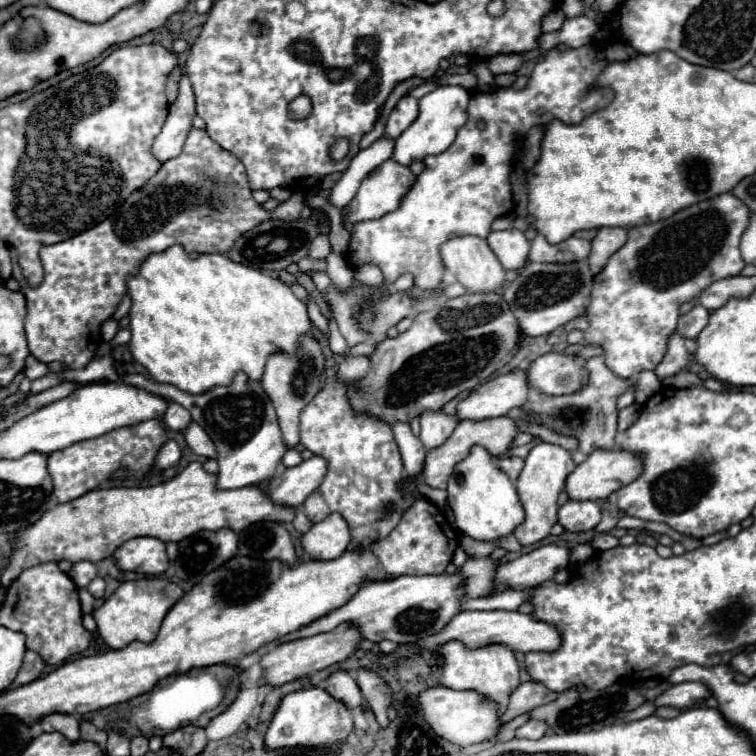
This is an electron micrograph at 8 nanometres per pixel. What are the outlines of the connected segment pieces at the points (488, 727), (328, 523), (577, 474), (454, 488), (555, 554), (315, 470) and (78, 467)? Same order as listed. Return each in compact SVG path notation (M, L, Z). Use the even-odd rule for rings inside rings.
M439 685L439 687L423 691L419 701L423 705L425 719L433 727L433 731L455 745L473 745L481 741L493 741L499 729L503 727L499 717L499 705L477 691L455 691L455 689Z
M331 513L315 523L301 539L311 559L335 559L351 543L351 529L341 513Z
M595 449L581 465L575 467L575 471L567 477L567 495L569 499L575 501L585 501L585 499L607 499L613 491L621 489L623 485L629 485L631 481L635 481L635 477L639 477L639 473L643 473L643 455L639 453L631 453L625 449Z
M473 445L469 455L455 465L449 477L447 493L449 507L455 513L455 527L473 539L495 541L499 537L511 535L525 519L511 479L493 463L493 457L481 445Z
M541 545L523 557L503 563L495 575L495 589L525 589L537 587L543 581L553 579L553 575L569 565L571 547L563 545Z
M313 455L301 465L285 469L281 475L273 477L267 483L267 491L271 499L279 505L301 507L305 499L321 485L325 473L327 473L327 461L319 455Z
M159 419L143 421L135 427L121 427L109 431L97 439L79 441L67 449L55 451L49 455L49 473L53 479L53 493L59 503L73 501L91 489L99 487L103 481L111 479L111 473L125 467L129 469L129 479L143 477L151 471L159 447L167 441L167 431Z

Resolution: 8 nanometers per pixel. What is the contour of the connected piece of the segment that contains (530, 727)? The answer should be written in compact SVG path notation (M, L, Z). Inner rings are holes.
M527 721L525 725L521 725L515 731L515 737L525 737L525 739L539 739L547 733L547 725L543 725L543 721Z

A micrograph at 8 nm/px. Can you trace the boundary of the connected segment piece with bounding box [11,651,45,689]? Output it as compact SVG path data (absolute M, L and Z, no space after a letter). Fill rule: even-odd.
M25 651L25 659L23 659L23 665L15 677L15 681L11 683L11 687L21 687L21 685L27 685L31 681L35 681L45 669L45 661L39 653L35 651Z

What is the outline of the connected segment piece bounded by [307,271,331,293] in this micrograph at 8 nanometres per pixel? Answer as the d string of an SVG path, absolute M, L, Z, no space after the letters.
M307 271L307 275L311 277L311 281L315 283L315 287L323 293L327 287L329 287L329 283L331 283L331 279L327 277L327 273L325 271Z

